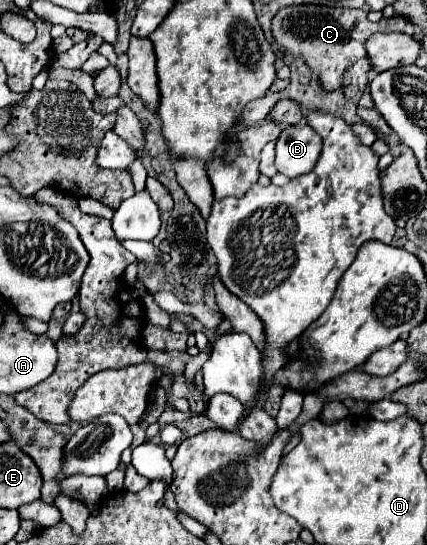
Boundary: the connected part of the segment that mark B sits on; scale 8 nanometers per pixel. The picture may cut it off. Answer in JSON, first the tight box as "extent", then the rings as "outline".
{"extent":[276,125,322,177],"outline":[[[288,125],[276,139],[276,169],[298,177],[314,169],[322,151],[320,135],[308,125]]]}

